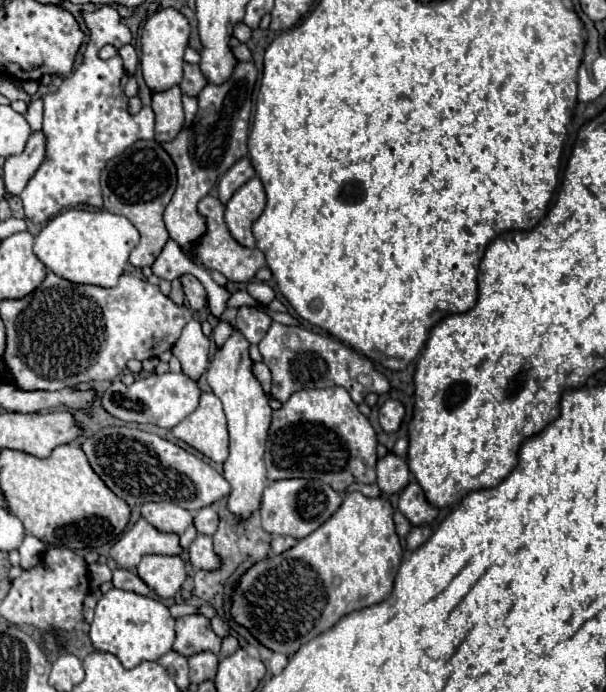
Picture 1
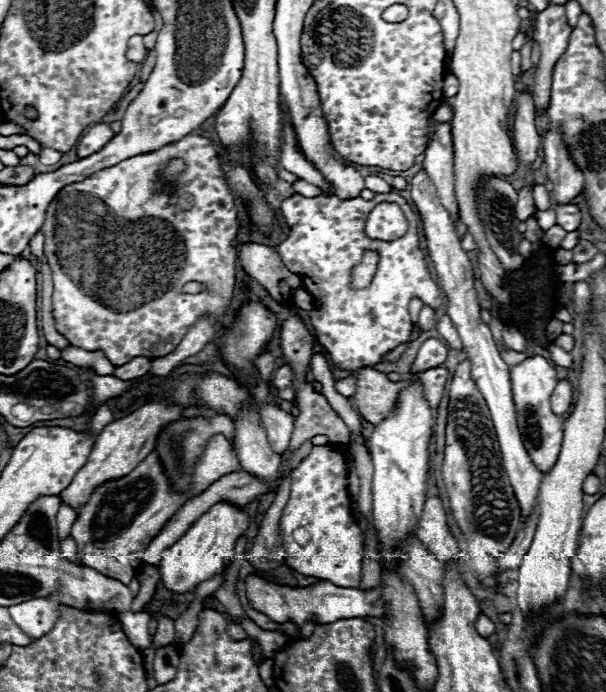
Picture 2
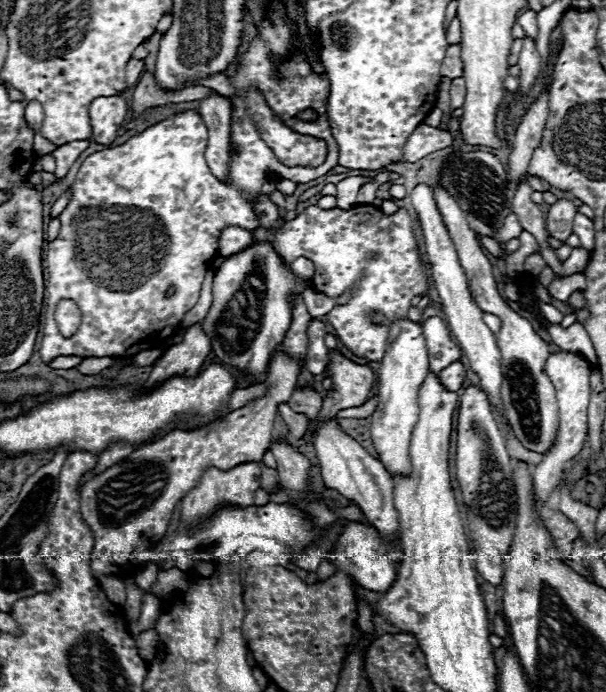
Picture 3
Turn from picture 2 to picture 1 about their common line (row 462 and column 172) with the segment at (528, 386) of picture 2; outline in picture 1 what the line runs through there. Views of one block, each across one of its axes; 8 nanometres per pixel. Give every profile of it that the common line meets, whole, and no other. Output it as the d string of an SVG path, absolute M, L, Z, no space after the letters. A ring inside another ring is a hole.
M140 518L112 548L112 560L126 570L134 570L144 554L180 554L176 534L158 532L144 518Z

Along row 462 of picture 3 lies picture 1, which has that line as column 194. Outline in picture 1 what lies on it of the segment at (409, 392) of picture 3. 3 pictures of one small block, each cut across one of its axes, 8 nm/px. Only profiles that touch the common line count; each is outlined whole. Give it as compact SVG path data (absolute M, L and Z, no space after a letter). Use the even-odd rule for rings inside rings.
M150 374L148 378L136 380L132 386L122 384L122 380L114 380L106 394L100 398L102 406L116 418L124 422L140 422L140 424L156 424L160 428L174 428L182 418L190 416L198 408L200 388L194 380L180 374Z

